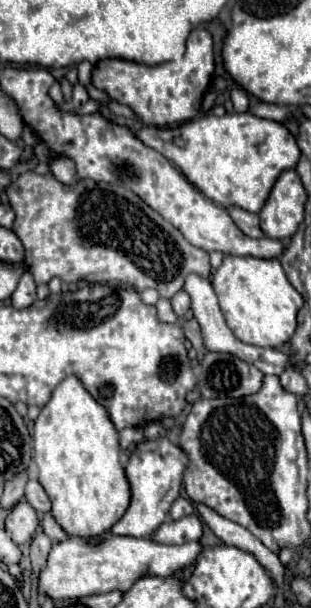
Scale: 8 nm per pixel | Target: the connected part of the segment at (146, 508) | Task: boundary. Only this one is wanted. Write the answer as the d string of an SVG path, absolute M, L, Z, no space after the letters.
M169 437L139 443L131 453L127 465L127 479L131 483L131 505L127 513L111 527L111 533L131 537L151 537L153 531L167 519L171 503L181 493L185 467L189 467L189 457L185 455L185 451L181 451L181 445L173 443Z

